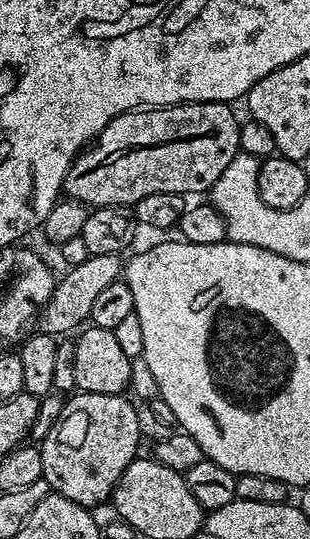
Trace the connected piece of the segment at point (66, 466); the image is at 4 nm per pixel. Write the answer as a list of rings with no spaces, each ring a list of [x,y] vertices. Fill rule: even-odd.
[[[77,391],[66,400],[63,415],[55,419],[51,431],[47,431],[45,438],[39,442],[43,459],[41,476],[49,484],[52,492],[71,499],[71,503],[79,503],[85,509],[93,511],[96,510],[96,505],[101,505],[104,501],[106,504],[112,498],[113,489],[119,483],[123,471],[127,471],[127,467],[138,456],[137,448],[141,444],[143,438],[139,431],[137,405],[128,396],[119,393],[99,395]]]

